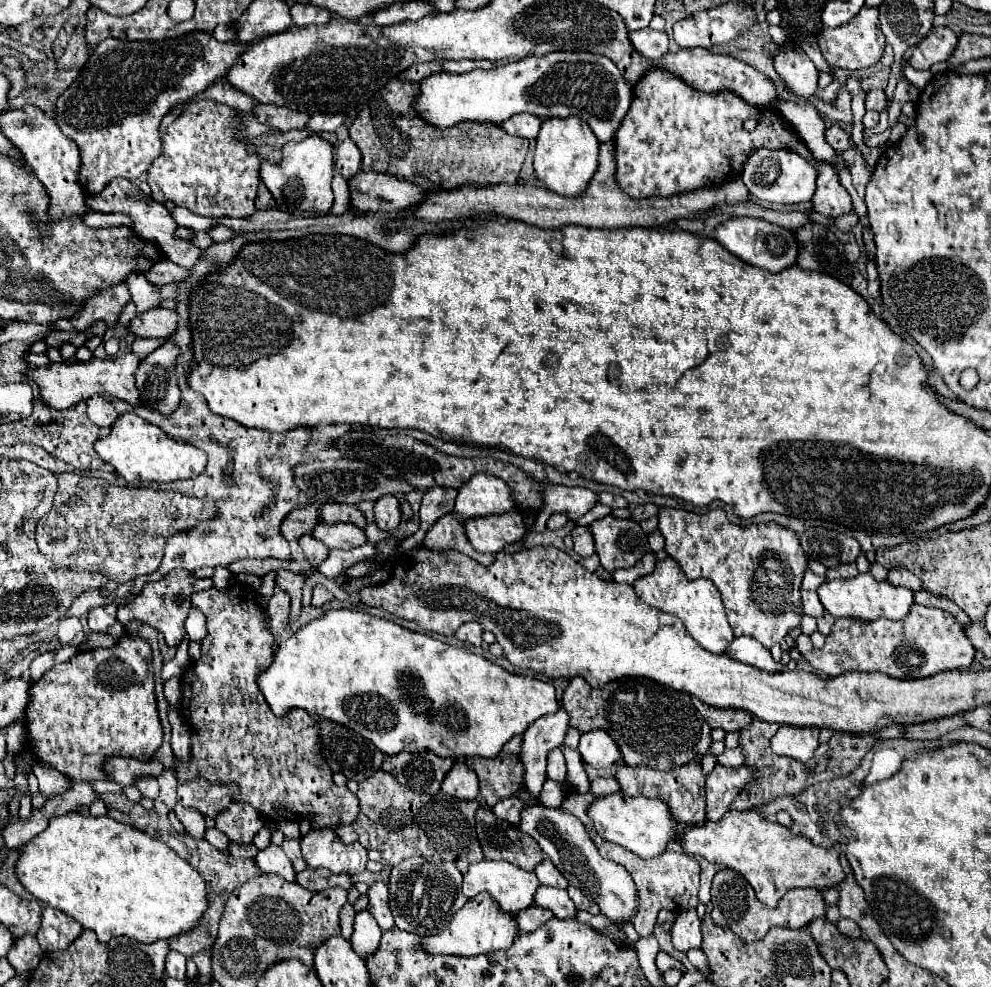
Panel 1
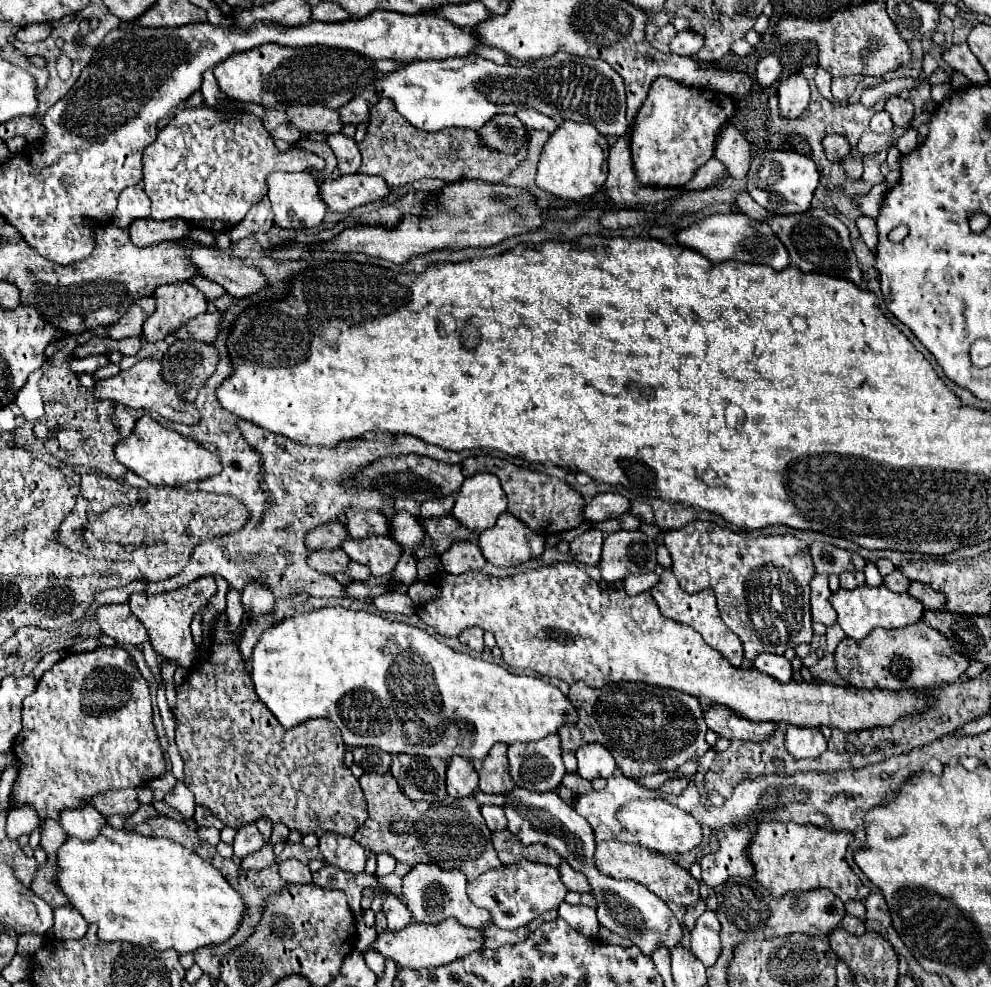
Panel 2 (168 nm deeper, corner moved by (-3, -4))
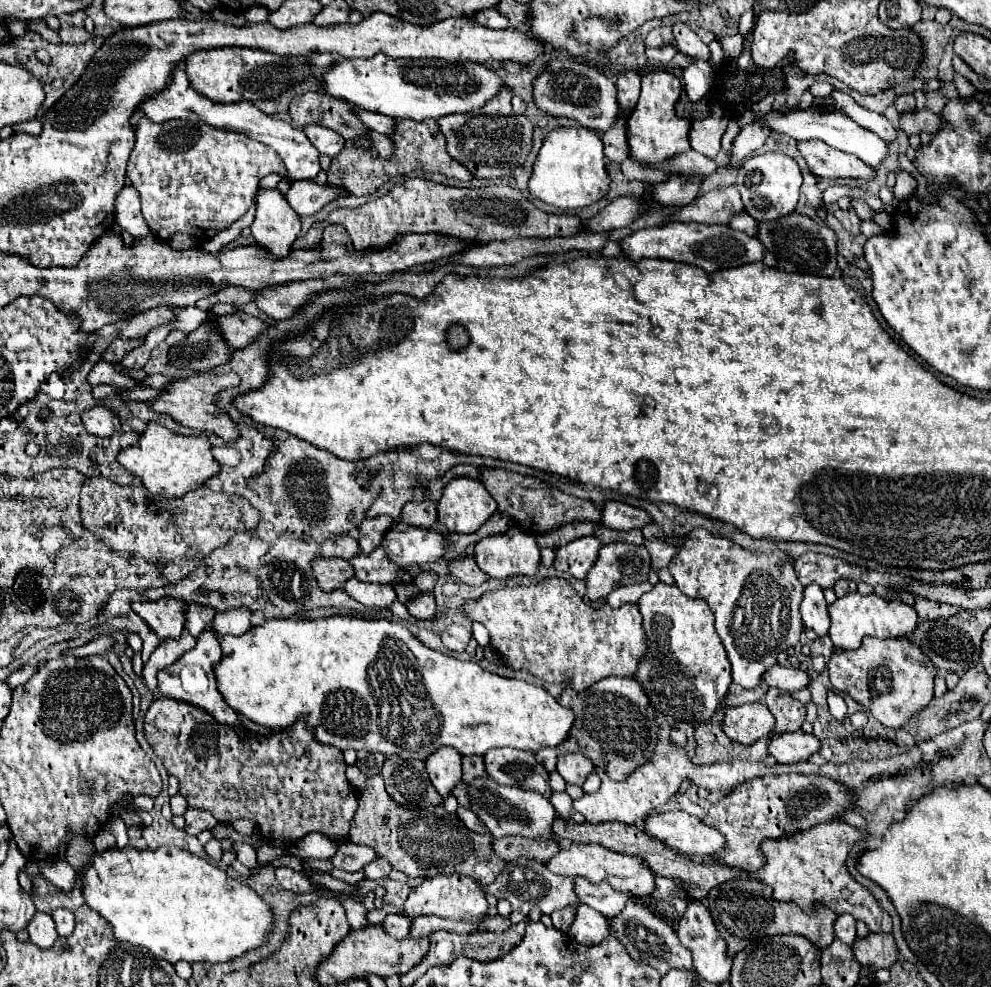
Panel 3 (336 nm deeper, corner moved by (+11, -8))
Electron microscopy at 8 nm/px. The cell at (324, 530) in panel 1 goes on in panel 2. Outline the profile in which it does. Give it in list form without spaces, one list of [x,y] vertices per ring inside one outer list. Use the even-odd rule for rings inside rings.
[[[348,537],[342,543],[342,549],[348,553],[348,557],[356,563],[378,567],[378,571],[372,571],[374,577],[382,577],[394,571],[396,563],[400,561],[400,545],[394,543],[392,537],[372,537],[372,539],[352,539]]]

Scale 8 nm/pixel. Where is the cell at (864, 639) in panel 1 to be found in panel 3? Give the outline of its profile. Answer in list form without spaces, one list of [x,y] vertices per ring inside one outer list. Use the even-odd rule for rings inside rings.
[[[864,637],[862,645],[854,651],[836,651],[828,663],[828,673],[830,673],[830,683],[834,689],[850,695],[854,701],[862,703],[872,711],[878,721],[890,727],[900,727],[910,719],[914,711],[920,711],[920,707],[926,707],[934,695],[934,677],[936,677],[936,667],[934,663],[918,649],[916,643],[912,643],[908,637],[898,637],[898,639],[876,639],[876,637]]]

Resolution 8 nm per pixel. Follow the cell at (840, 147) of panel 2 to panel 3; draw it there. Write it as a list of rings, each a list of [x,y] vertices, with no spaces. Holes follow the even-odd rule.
[[[800,141],[800,153],[804,155],[810,171],[818,177],[874,177],[874,169],[862,163],[858,157],[840,153],[820,141]]]

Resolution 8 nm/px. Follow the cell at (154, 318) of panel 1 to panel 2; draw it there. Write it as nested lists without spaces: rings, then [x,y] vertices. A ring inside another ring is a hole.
[[[222,311],[198,315],[196,319],[188,321],[184,327],[180,327],[176,331],[176,335],[178,335],[178,339],[198,339],[198,341],[214,343],[216,337],[218,337],[218,333],[220,333],[222,317],[224,317]]]

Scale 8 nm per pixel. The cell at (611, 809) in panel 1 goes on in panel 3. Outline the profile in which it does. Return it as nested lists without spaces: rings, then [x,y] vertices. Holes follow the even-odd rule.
[[[684,811],[648,815],[642,821],[642,829],[652,839],[682,855],[712,855],[714,851],[722,849],[722,843],[726,843],[718,831],[706,827],[698,817]]]

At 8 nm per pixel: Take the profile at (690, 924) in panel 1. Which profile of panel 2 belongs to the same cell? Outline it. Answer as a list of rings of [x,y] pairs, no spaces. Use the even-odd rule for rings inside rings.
[[[704,911],[692,929],[692,953],[706,965],[712,967],[722,951],[720,947],[720,921],[714,911]]]

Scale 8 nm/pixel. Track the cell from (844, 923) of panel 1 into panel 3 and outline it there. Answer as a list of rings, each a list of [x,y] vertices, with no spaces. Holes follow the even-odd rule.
[[[838,915],[836,923],[834,923],[834,935],[836,939],[840,939],[842,943],[850,945],[856,939],[856,927],[854,927],[854,917],[852,915]]]

